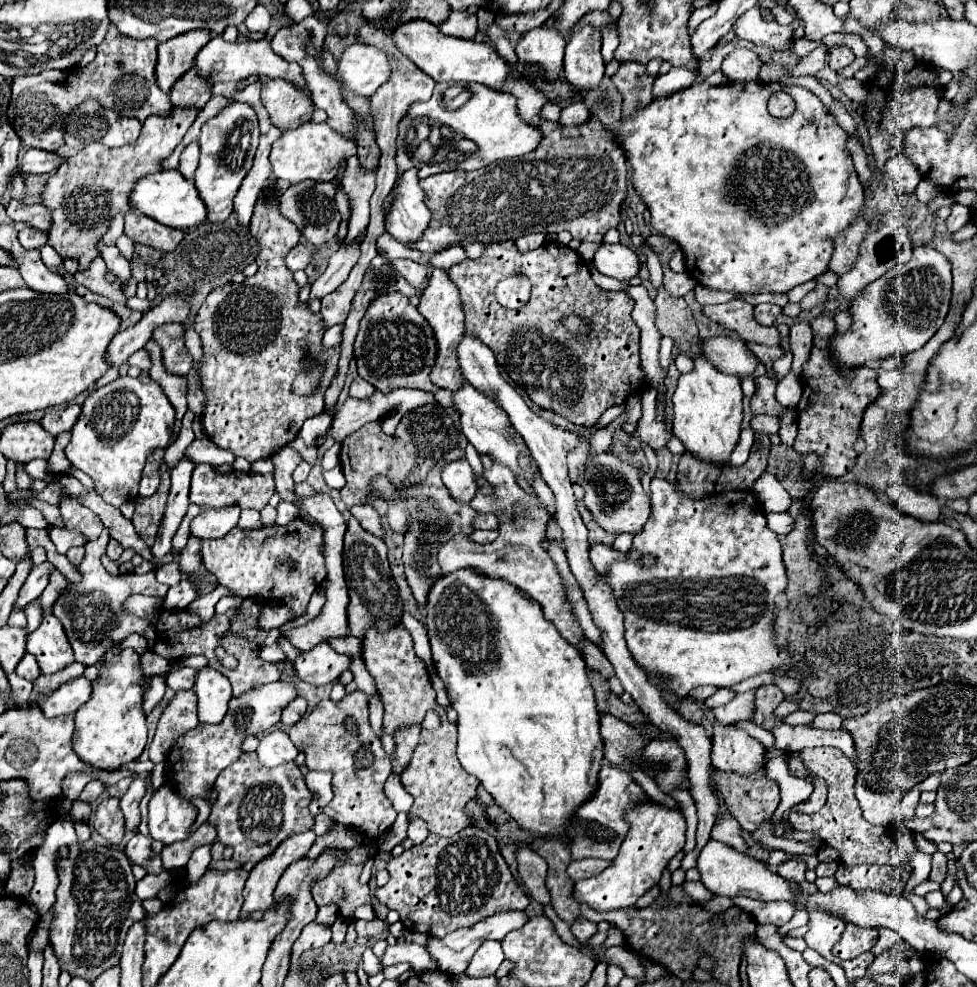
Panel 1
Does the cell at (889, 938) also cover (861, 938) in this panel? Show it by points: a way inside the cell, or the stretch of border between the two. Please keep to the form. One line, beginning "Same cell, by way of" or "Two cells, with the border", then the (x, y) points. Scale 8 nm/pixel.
Two cells, with the border (870, 951), (870, 949), (872, 949), (872, 947), (876, 944), (876, 941), (879, 939), (879, 930)

